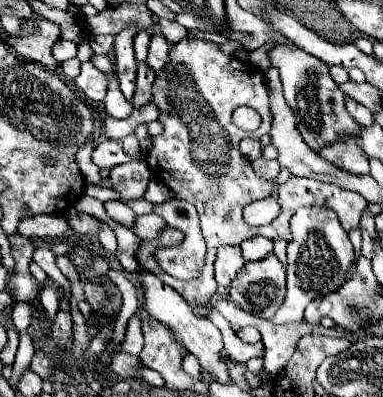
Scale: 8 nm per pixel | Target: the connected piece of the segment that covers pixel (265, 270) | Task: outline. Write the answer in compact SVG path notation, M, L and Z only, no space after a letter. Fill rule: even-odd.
M269 253L261 261L247 261L235 281L229 287L229 297L235 305L239 305L243 311L253 313L261 319L273 319L277 309L281 307L285 299L285 267L277 259L275 253Z

